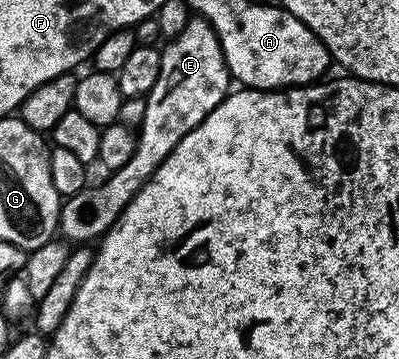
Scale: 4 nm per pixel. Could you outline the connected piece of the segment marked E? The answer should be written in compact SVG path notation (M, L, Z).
M190 16L187 27L183 27L183 31L172 37L166 45L169 46L161 49L159 79L155 79L155 87L151 87L149 96L143 101L145 114L141 117L141 133L139 129L136 134L137 146L131 159L127 159L127 163L123 163L123 167L112 170L106 181L101 181L98 185L86 184L83 191L64 198L61 206L59 233L66 242L93 240L96 242L104 237L105 232L119 219L119 215L125 210L127 203L131 203L131 199L135 199L135 195L143 187L143 183L147 183L147 179L151 179L151 175L155 175L159 163L163 163L163 159L167 159L167 155L171 155L171 151L175 151L175 147L181 142L183 135L187 135L192 129L199 127L199 123L203 123L203 119L207 119L207 115L211 115L214 107L224 97L229 96L231 92L229 68L225 62L217 32L204 17Z

